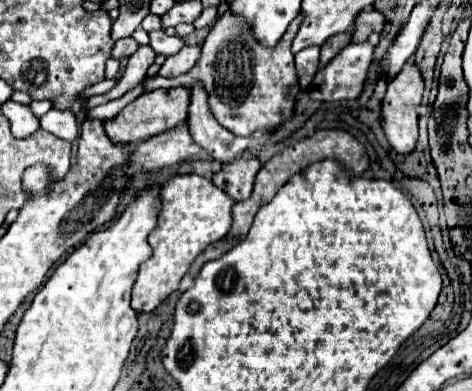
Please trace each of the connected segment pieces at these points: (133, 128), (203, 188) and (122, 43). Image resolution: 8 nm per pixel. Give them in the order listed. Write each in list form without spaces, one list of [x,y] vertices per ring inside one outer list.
[[[169,88],[169,90],[153,90],[145,92],[139,98],[135,98],[131,104],[127,104],[115,118],[105,120],[105,132],[113,144],[137,144],[141,140],[147,140],[151,136],[157,136],[161,132],[167,132],[175,128],[179,122],[185,120],[189,106],[189,90],[187,88]]]
[[[185,174],[171,178],[161,186],[163,206],[159,212],[157,228],[149,234],[147,242],[153,254],[141,264],[137,280],[131,292],[131,308],[137,312],[153,312],[171,292],[179,288],[181,278],[189,270],[189,264],[211,244],[221,240],[231,228],[231,206],[229,196],[215,188],[215,184],[197,174]]]
[[[127,36],[127,38],[121,38],[121,40],[115,42],[111,54],[121,60],[121,58],[125,58],[125,56],[131,56],[137,48],[139,48],[139,44],[133,40],[133,36]]]

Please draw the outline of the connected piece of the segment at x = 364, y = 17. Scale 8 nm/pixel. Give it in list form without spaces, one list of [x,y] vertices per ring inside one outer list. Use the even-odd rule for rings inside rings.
[[[363,10],[361,16],[357,16],[357,26],[353,32],[353,42],[365,42],[373,32],[383,32],[385,18],[377,10]]]

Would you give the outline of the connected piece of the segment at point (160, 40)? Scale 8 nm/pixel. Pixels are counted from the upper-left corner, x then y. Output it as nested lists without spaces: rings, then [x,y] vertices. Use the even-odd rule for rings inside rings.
[[[155,30],[155,32],[151,32],[149,36],[151,36],[151,48],[155,50],[155,54],[161,54],[161,56],[165,56],[165,58],[177,54],[177,52],[185,46],[183,38],[179,38],[179,36],[169,36],[169,34],[165,34],[163,30]]]

